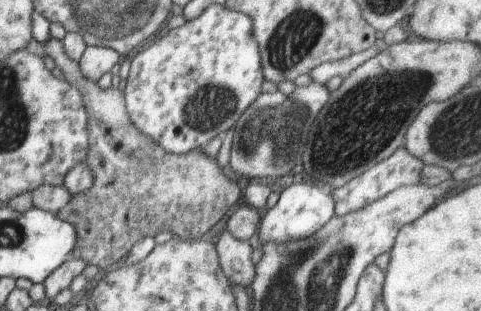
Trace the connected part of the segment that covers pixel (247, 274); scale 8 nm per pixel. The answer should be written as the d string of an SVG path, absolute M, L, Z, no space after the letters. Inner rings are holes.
M225 230L215 246L219 264L229 282L244 289L251 286L255 280L256 265L251 261L253 248L249 241L239 240Z

